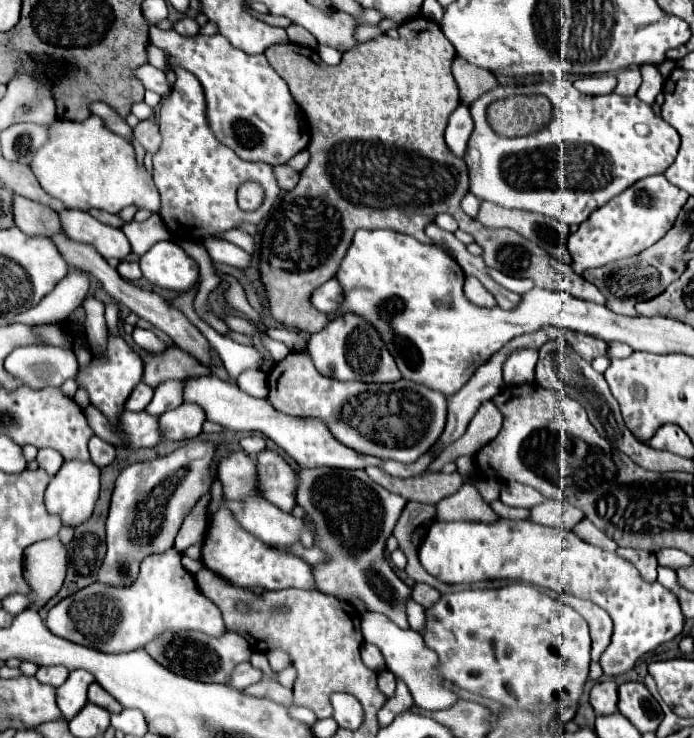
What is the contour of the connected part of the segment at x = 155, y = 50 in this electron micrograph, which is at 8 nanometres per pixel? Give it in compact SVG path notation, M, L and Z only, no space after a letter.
M149 45L149 63L159 67L159 69L167 69L169 63L167 63L167 53L163 53L159 47L155 45Z

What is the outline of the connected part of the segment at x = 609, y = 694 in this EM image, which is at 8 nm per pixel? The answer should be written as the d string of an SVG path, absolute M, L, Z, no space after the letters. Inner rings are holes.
M601 681L601 683L595 683L595 687L591 689L589 703L601 715L615 713L617 701L619 701L619 697L617 697L617 683L615 681Z

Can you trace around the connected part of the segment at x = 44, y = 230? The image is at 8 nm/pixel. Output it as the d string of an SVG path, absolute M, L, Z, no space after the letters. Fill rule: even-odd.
M15 195L13 197L13 215L15 215L15 225L31 237L39 237L39 235L51 237L55 233L61 233L59 213L31 199Z

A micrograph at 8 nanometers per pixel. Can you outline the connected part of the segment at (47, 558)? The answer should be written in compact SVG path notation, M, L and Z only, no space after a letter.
M53 537L25 549L25 579L35 591L35 607L43 607L63 585L67 573L67 551Z

